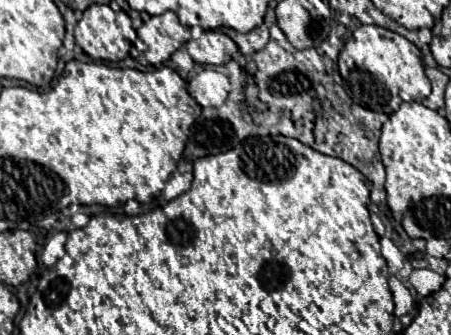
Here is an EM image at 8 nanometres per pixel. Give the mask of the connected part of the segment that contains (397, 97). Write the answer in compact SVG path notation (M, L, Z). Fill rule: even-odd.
M361 25L347 39L345 53L355 61L355 69L349 77L349 91L357 105L391 115L403 101L423 101L431 93L431 83L423 69L421 51L399 33L379 25Z

